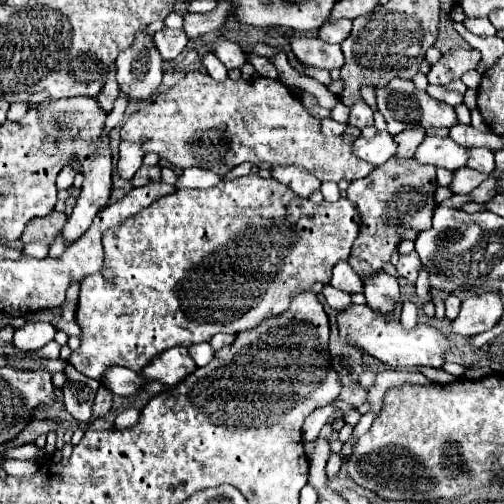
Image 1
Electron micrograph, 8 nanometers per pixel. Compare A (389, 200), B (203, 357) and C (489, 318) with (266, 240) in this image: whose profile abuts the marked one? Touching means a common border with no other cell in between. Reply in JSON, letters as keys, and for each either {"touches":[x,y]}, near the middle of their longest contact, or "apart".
{"A":{"touches":[359,227]},"B":{"touches":[198,344]},"C":"apart"}

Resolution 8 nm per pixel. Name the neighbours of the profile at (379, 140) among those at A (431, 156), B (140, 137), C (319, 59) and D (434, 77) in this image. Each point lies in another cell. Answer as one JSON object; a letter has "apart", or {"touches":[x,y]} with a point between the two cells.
{"A":"apart","B":{"touches":[359,157]},"C":"apart","D":"apart"}

